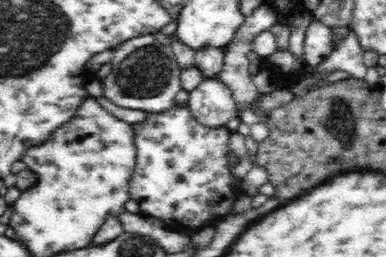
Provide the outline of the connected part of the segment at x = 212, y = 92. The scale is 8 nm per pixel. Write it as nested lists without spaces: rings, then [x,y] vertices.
[[[205,79],[190,91],[188,107],[197,123],[218,128],[238,117],[232,91],[219,79]]]

